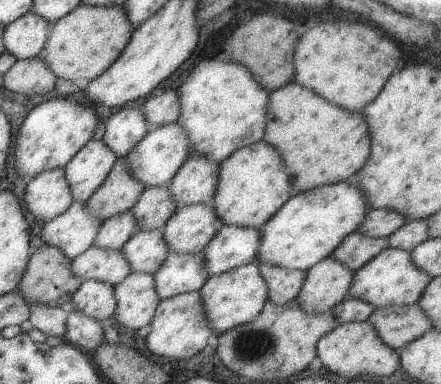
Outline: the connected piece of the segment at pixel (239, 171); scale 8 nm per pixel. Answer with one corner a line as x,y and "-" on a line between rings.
262,141
238,148
219,163
212,207
226,225
259,230
291,197
290,178
283,157

